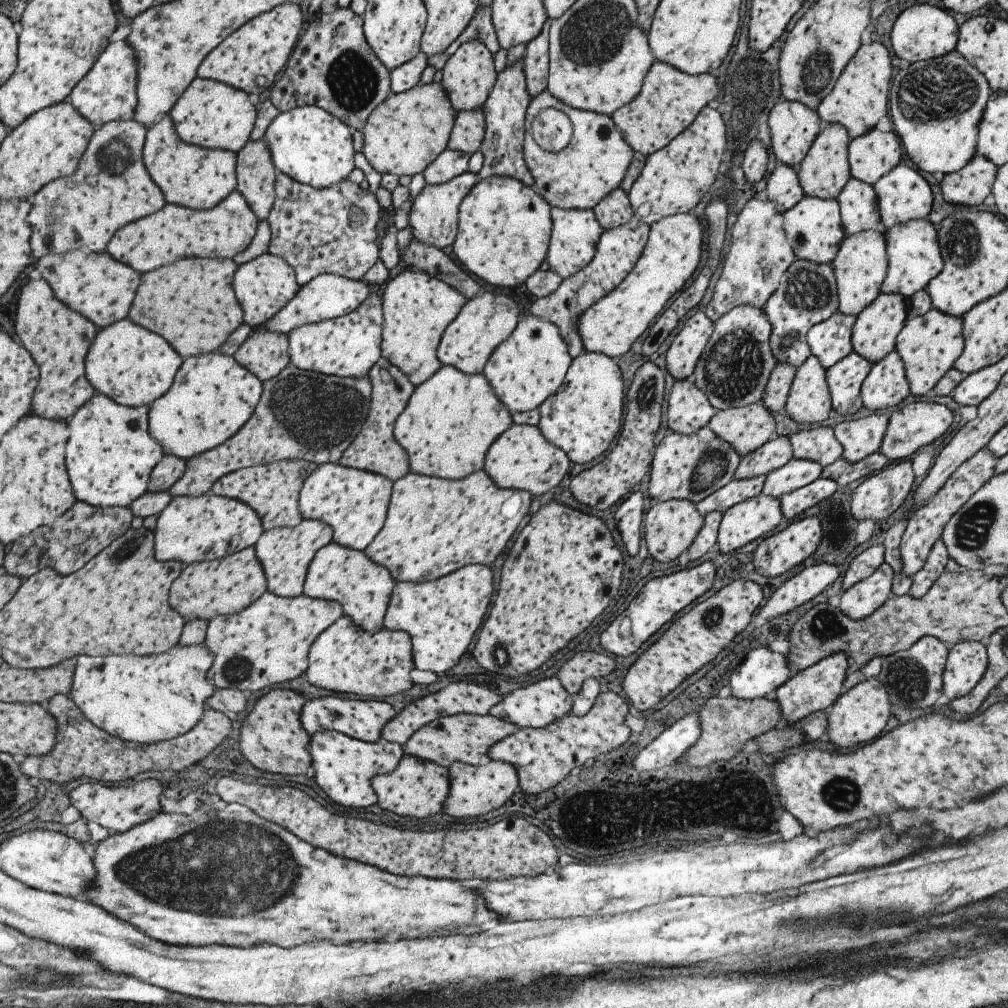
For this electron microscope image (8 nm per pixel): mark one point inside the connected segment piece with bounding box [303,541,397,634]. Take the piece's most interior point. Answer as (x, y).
(363, 588)

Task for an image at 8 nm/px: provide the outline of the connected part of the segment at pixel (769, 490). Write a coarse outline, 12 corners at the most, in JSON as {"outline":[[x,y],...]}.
{"outline":[[792,459],[767,474],[763,493],[774,498],[821,477],[823,466]]}

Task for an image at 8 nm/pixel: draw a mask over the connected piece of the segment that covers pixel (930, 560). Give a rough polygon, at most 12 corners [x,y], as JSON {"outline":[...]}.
{"outline":[[940,538],[912,577],[909,595],[925,592],[944,572],[951,556]]}

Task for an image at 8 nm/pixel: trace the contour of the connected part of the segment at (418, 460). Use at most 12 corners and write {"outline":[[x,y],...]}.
{"outline":[[483,372],[415,388],[393,433],[409,472],[485,468],[513,425]]}

